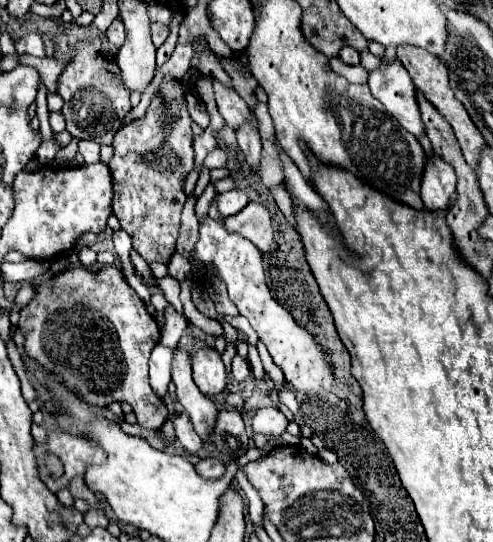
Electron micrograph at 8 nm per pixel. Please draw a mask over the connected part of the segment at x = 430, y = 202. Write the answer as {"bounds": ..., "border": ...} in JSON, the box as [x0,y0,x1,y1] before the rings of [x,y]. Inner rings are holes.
{"bounds":[421,154,455,210],"border":[[[427,154],[425,170],[421,176],[421,200],[427,210],[447,210],[449,198],[455,192],[455,172],[453,166],[447,164],[437,154]]]}

